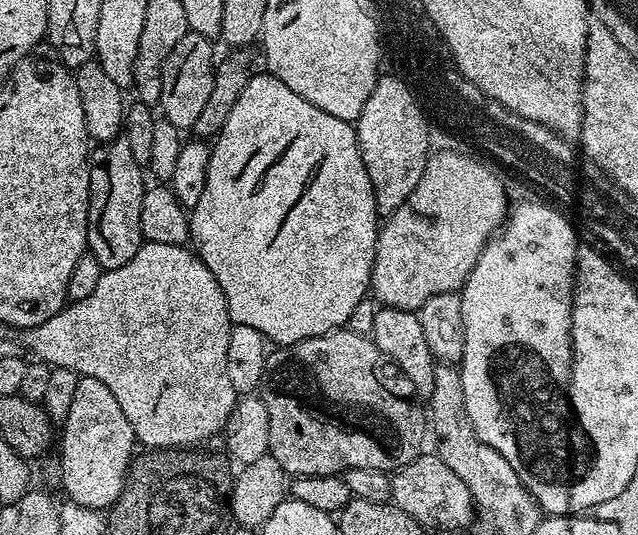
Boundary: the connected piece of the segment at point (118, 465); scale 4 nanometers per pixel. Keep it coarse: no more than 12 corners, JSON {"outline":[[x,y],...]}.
{"outline":[[78,379],[59,432],[60,487],[112,508],[135,437],[115,394]]}

